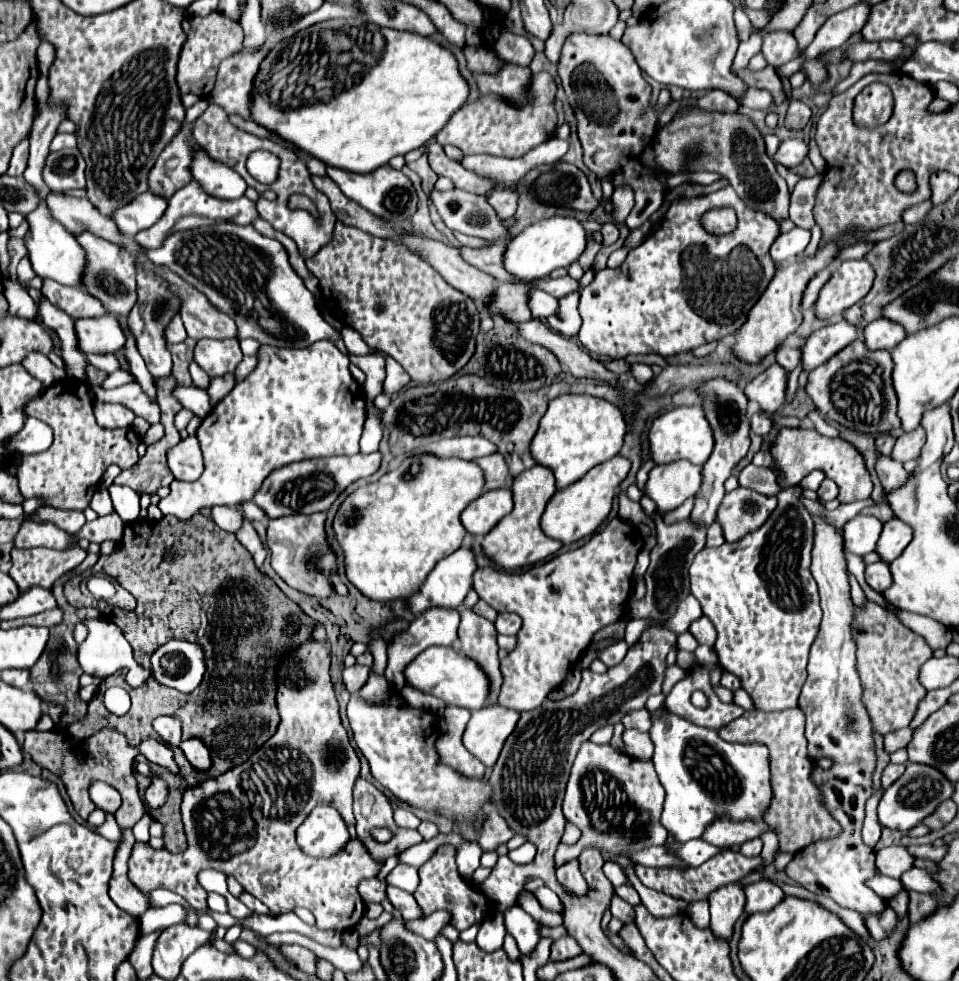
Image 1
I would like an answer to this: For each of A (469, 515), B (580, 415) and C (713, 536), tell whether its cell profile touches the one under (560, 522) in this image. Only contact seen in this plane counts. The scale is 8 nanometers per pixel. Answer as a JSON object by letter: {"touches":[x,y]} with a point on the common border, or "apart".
{"A":"apart","B":{"touches":[588,471]},"C":"apart"}

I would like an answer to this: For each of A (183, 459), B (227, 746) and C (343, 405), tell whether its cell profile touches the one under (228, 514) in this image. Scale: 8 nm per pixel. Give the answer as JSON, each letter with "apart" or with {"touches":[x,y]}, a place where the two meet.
{"A":"apart","B":{"touches":[220,527]},"C":{"touches":[225,506]}}

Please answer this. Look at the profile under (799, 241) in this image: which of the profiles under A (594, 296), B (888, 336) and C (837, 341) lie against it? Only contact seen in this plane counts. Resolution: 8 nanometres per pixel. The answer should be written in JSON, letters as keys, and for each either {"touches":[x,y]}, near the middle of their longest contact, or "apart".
{"A":{"touches":[770,248]},"B":"apart","C":"apart"}

